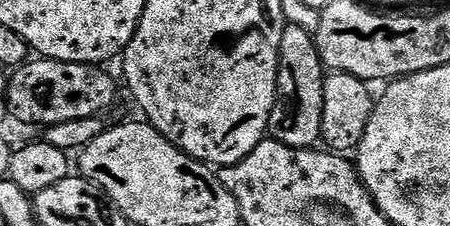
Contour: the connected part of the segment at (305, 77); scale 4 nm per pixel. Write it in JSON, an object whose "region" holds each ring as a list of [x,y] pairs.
{"region":[[[286,26],[279,45],[277,105],[269,118],[268,134],[288,147],[313,147],[321,138],[323,125],[323,85],[327,68],[321,62],[314,32]]]}

